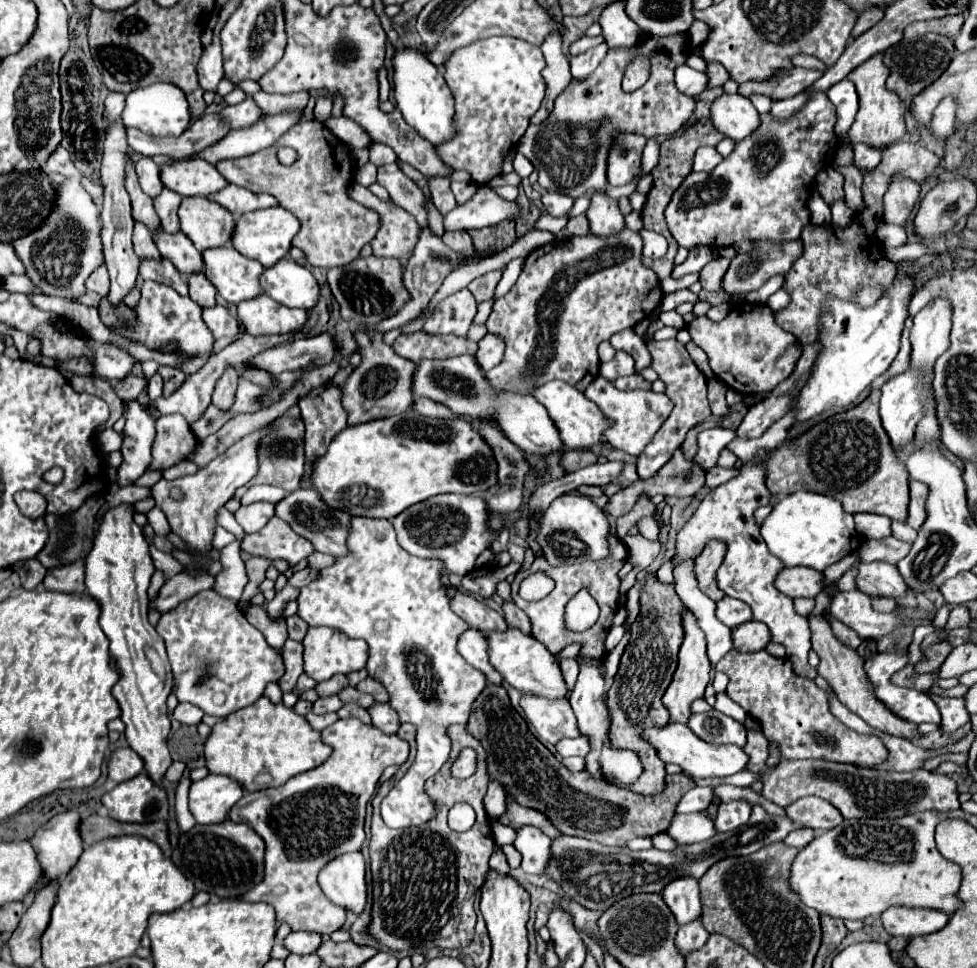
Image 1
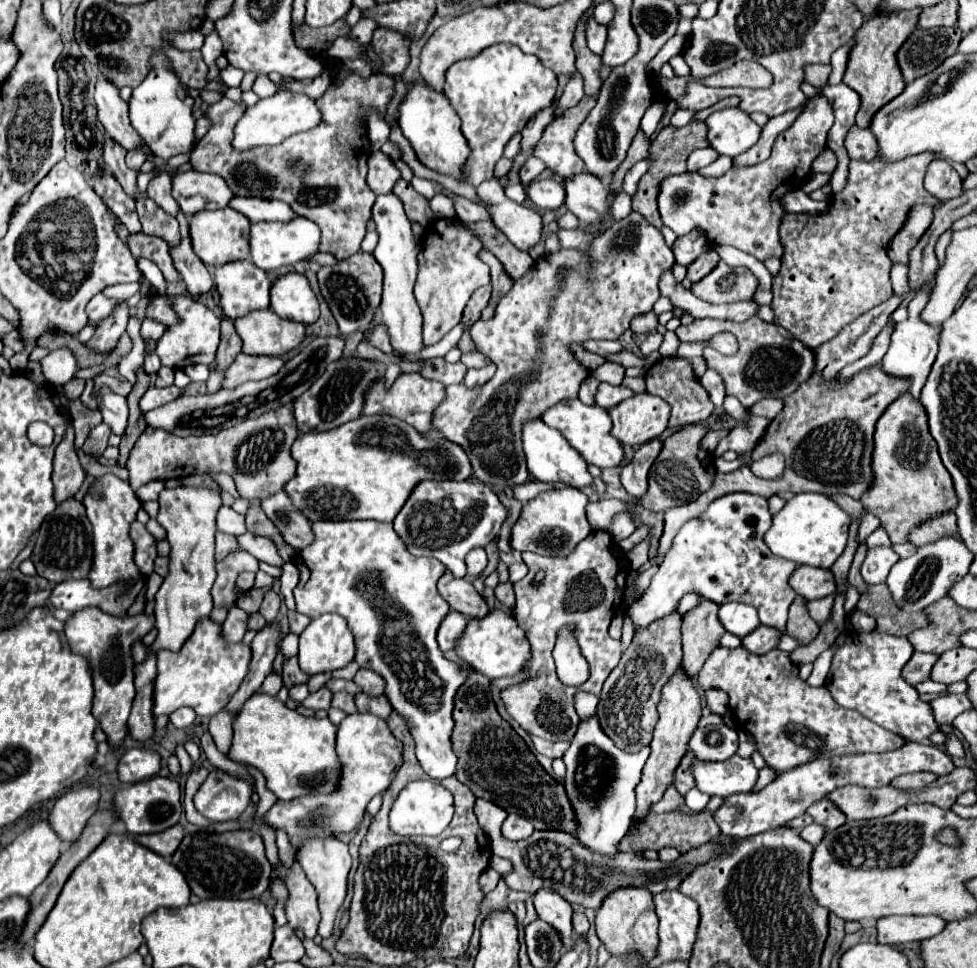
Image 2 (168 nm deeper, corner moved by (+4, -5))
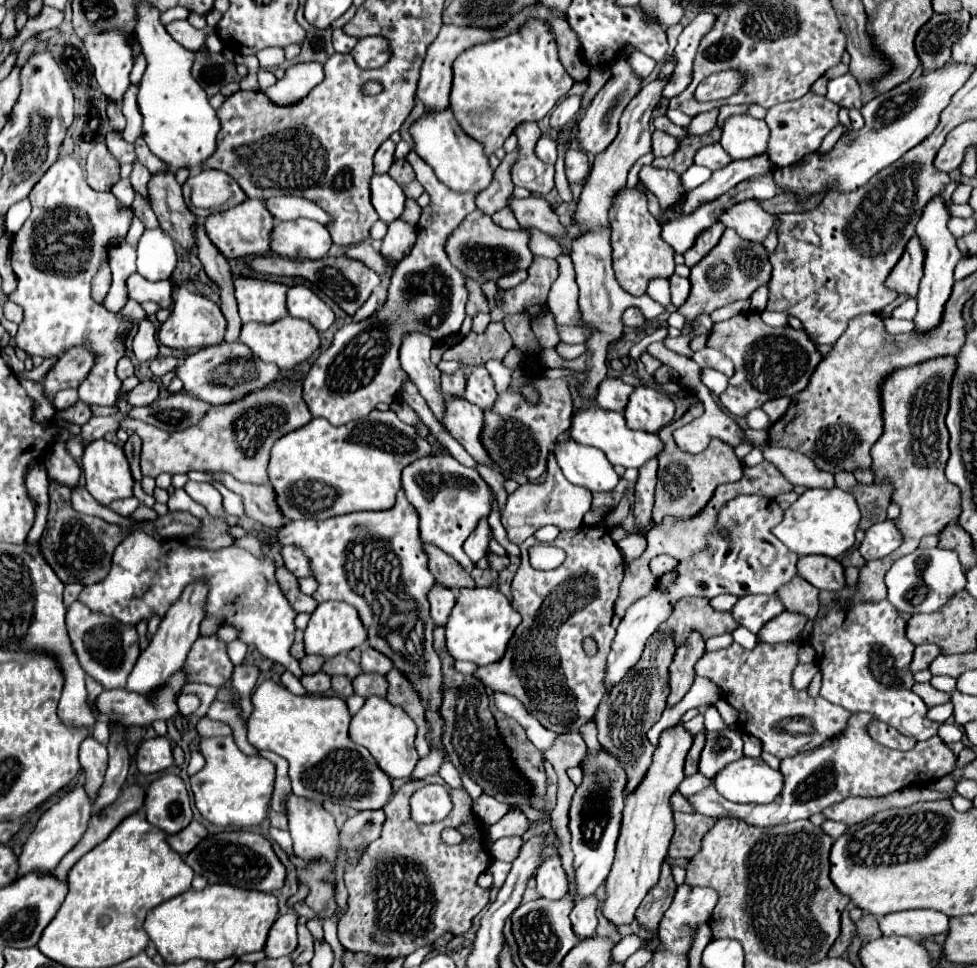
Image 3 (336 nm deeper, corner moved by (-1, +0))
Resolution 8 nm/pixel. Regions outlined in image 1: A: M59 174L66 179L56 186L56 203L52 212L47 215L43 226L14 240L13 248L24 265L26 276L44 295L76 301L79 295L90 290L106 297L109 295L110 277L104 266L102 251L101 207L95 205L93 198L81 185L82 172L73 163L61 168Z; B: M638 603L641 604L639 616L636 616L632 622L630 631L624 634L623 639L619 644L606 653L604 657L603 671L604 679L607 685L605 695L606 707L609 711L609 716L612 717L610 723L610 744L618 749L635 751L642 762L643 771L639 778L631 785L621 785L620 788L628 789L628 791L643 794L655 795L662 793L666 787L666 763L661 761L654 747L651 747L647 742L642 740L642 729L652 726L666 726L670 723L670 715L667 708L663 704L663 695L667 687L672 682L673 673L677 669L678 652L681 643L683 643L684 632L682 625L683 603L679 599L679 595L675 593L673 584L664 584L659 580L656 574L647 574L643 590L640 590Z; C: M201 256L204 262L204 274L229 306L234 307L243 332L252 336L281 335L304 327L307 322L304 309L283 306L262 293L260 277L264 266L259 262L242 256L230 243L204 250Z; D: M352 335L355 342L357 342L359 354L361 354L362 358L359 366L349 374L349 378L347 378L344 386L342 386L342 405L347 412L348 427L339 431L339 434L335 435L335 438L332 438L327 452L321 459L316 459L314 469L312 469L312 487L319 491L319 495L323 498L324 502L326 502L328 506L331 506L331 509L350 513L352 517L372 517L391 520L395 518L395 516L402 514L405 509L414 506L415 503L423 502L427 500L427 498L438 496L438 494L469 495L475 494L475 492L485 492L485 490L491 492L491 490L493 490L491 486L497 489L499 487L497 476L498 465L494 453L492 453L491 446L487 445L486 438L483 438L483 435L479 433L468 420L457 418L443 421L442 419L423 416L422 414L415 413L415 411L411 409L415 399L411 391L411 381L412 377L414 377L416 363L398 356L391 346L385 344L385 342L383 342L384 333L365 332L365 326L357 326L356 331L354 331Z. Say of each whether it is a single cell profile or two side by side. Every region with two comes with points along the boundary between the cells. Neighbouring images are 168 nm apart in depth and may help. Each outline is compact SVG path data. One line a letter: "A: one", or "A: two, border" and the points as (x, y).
A: two, border (103, 265), (99, 265), (86, 278), (83, 284), (86, 290)
B: two, border (629, 632), (628, 640), (620, 655), (613, 681), (607, 686)
C: two, border (262, 293), (236, 303), (233, 306)
D: two, border (410, 408), (398, 414), (348, 426)

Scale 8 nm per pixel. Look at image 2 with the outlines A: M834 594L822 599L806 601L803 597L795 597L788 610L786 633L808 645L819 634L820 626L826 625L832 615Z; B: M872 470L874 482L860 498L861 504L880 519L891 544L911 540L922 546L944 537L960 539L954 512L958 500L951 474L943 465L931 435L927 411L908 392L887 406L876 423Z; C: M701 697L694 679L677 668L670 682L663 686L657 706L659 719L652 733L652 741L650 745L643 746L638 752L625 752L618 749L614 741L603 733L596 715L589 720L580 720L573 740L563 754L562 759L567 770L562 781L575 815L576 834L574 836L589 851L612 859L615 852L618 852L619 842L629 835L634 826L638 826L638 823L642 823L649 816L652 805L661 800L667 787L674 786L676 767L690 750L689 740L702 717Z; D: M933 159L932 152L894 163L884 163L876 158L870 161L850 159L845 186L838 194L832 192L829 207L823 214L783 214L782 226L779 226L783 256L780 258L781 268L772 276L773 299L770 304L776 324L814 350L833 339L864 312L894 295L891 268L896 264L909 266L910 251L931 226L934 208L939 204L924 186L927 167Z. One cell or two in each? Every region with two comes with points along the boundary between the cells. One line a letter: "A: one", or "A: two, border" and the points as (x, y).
A: two, border (807, 601), (805, 605), (808, 614), (820, 625)
B: two, border (953, 511), (929, 516), (924, 519), (907, 536), (909, 540)
C: two, border (650, 745), (650, 753), (634, 787), (635, 807), (630, 819), (631, 828)
D: two, border (933, 208), (919, 203), (908, 212), (906, 220), (887, 247), (887, 256), (892, 265)

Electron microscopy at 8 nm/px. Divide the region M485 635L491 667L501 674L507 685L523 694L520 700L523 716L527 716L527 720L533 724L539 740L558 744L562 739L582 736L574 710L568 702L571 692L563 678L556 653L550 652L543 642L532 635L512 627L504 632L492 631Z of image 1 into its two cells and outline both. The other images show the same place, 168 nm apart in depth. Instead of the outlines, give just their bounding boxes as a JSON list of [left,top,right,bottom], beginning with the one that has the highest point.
[[485,627,571,699],[520,694,582,744]]

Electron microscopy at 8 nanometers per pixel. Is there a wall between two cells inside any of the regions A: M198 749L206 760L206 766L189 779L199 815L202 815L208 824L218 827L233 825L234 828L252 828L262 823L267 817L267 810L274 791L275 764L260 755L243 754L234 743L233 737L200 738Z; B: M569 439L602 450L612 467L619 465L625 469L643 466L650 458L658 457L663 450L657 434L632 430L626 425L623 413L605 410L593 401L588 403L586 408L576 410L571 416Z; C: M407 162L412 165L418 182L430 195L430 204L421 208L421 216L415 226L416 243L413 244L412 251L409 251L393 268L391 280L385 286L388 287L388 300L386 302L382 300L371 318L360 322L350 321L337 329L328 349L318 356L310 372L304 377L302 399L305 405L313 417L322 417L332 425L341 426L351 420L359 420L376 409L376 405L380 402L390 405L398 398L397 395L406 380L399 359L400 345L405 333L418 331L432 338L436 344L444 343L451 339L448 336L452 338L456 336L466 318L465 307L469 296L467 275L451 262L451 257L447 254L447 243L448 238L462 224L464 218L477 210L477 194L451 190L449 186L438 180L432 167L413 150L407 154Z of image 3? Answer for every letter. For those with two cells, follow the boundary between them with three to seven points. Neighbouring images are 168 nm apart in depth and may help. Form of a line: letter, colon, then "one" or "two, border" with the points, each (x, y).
A: one
B: one
C: one

